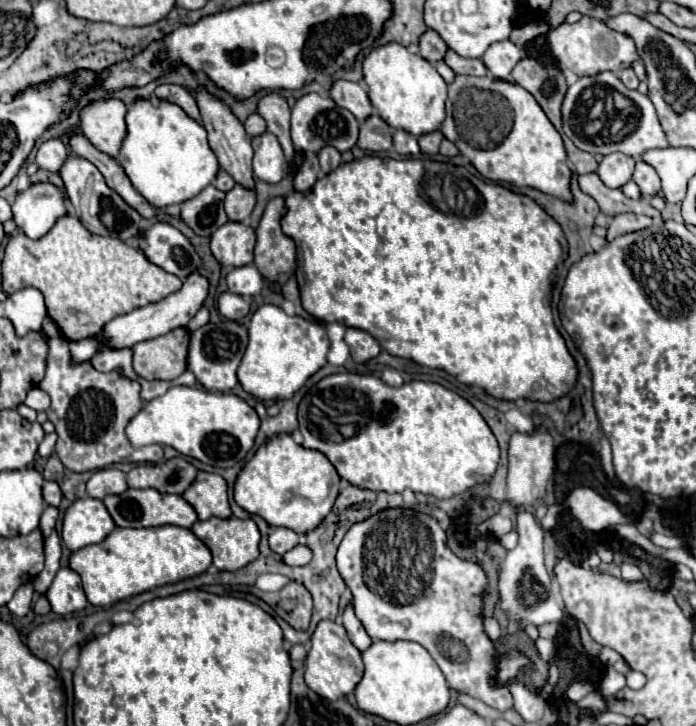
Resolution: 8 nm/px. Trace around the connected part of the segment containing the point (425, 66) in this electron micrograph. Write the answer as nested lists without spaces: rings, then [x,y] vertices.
[[[386,43],[372,49],[362,61],[368,97],[376,113],[394,129],[404,129],[416,137],[440,129],[446,103],[446,81],[424,57],[410,53],[400,43]]]

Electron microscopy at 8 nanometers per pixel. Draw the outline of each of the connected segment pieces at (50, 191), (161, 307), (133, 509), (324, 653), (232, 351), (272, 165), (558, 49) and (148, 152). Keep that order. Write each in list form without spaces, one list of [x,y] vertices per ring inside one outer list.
[[[50,181],[32,183],[26,191],[20,191],[12,203],[14,221],[30,237],[44,237],[60,217],[68,215],[64,191]]]
[[[190,273],[188,279],[184,281],[182,289],[168,295],[166,299],[158,301],[158,303],[152,303],[152,305],[146,305],[146,307],[140,307],[132,313],[126,313],[126,315],[120,315],[116,319],[112,319],[110,323],[106,323],[104,327],[104,337],[106,341],[98,341],[98,339],[82,339],[82,341],[76,341],[76,343],[70,343],[70,351],[72,351],[72,359],[76,361],[88,361],[100,347],[110,347],[110,349],[122,349],[122,347],[132,347],[140,341],[146,341],[146,339],[154,339],[154,337],[160,337],[176,327],[186,327],[190,323],[190,319],[198,313],[198,309],[202,307],[204,299],[208,297],[208,279],[202,275],[202,273]]]
[[[128,489],[122,495],[104,497],[104,505],[118,527],[158,527],[158,525],[178,525],[192,527],[198,521],[196,511],[182,499],[182,495],[168,495],[156,489]]]
[[[320,621],[316,631],[312,633],[312,647],[306,655],[306,673],[304,679],[312,691],[316,691],[324,699],[338,699],[354,691],[358,681],[362,679],[364,663],[360,651],[348,639],[346,629],[336,621]]]
[[[222,319],[218,323],[206,323],[200,329],[190,333],[188,347],[188,369],[196,375],[196,379],[208,391],[230,391],[238,385],[238,365],[248,345],[248,329],[230,319]]]
[[[270,131],[256,135],[252,139],[252,149],[254,149],[252,157],[254,175],[266,183],[278,183],[284,177],[286,157],[276,135],[272,135]]]
[[[582,17],[578,23],[572,25],[562,23],[550,29],[548,37],[550,37],[552,55],[560,61],[562,67],[574,71],[576,75],[594,75],[596,71],[612,71],[618,75],[622,69],[630,67],[632,61],[638,59],[632,39],[620,35],[618,31],[612,31],[608,25],[592,17]]]
[[[138,97],[126,113],[126,127],[128,131],[116,161],[126,171],[134,189],[154,207],[170,207],[192,199],[192,195],[198,195],[214,181],[220,165],[208,147],[206,131],[176,103],[160,99],[154,105],[150,99]]]

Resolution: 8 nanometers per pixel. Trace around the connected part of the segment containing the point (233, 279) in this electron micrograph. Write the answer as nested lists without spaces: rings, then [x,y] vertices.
[[[244,265],[244,267],[234,267],[226,275],[226,283],[232,293],[244,295],[244,297],[254,297],[260,293],[264,279],[254,265]]]

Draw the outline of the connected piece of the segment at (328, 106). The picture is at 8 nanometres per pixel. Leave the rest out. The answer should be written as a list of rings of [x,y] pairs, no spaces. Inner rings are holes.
[[[306,93],[292,107],[290,133],[292,133],[294,147],[298,151],[304,151],[304,153],[318,153],[320,147],[324,147],[324,145],[332,145],[338,151],[346,151],[346,149],[352,149],[356,145],[358,121],[350,111],[332,103],[330,97],[318,95],[318,93]]]

